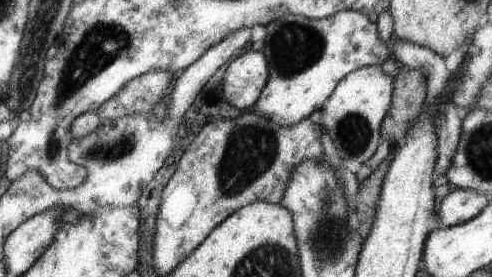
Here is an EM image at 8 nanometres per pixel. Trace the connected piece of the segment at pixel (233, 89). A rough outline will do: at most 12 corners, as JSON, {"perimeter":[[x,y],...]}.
{"perimeter":[[250,50],[221,81],[229,105],[249,109],[269,83],[269,61]]}

